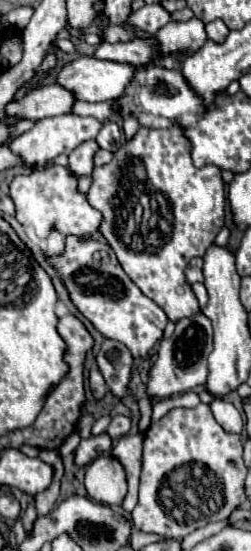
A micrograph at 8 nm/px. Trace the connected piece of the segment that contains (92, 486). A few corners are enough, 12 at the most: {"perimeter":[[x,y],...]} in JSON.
{"perimeter":[[101,454],[85,470],[89,496],[119,506],[127,494],[125,470]]}

